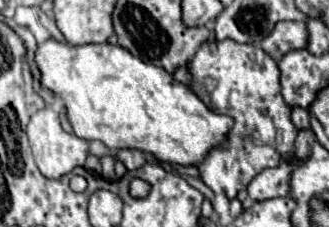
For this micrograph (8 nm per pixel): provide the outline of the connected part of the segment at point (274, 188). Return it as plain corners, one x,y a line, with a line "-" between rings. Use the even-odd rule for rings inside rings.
281,157
281,163
273,169
265,169
259,175
255,175
251,179
251,183
247,185
247,193
253,201
265,201
265,199
273,199
273,197
283,197
289,193
289,179
291,179
291,171
305,163
303,159
285,159

